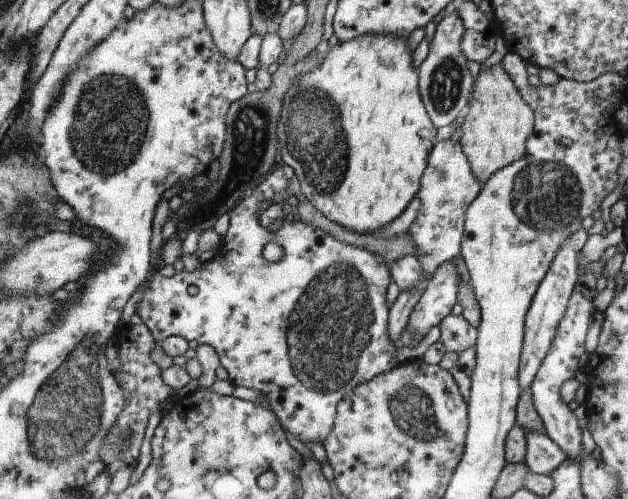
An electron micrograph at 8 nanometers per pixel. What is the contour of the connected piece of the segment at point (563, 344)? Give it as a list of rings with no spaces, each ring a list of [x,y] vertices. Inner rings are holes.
[[[574,292],[569,299],[569,306],[565,316],[559,323],[559,328],[554,338],[554,343],[547,353],[546,359],[531,385],[533,400],[536,409],[545,423],[544,431],[568,454],[570,460],[578,460],[583,455],[583,428],[573,409],[568,407],[561,394],[561,387],[576,377],[582,370],[580,357],[586,352],[586,335],[592,323],[594,303],[584,294]]]

